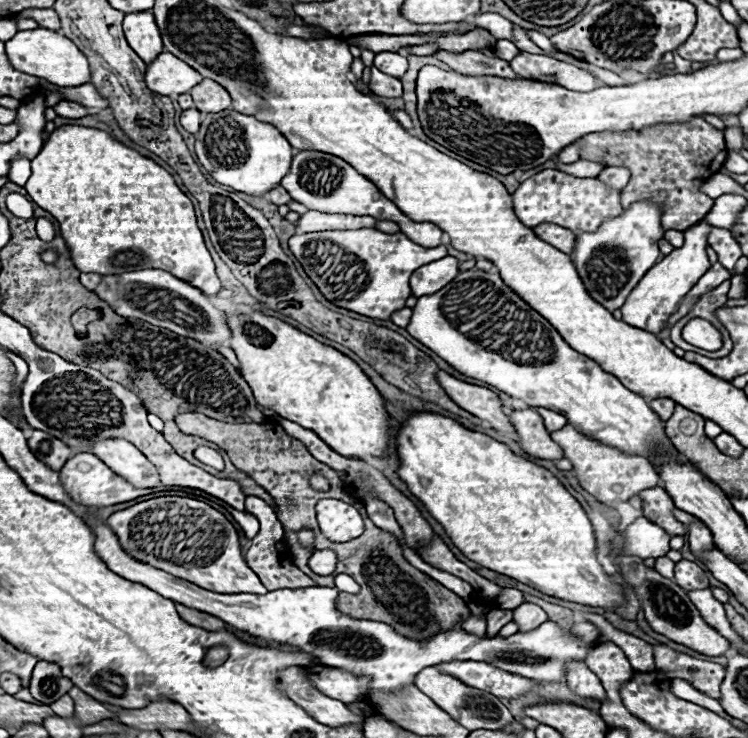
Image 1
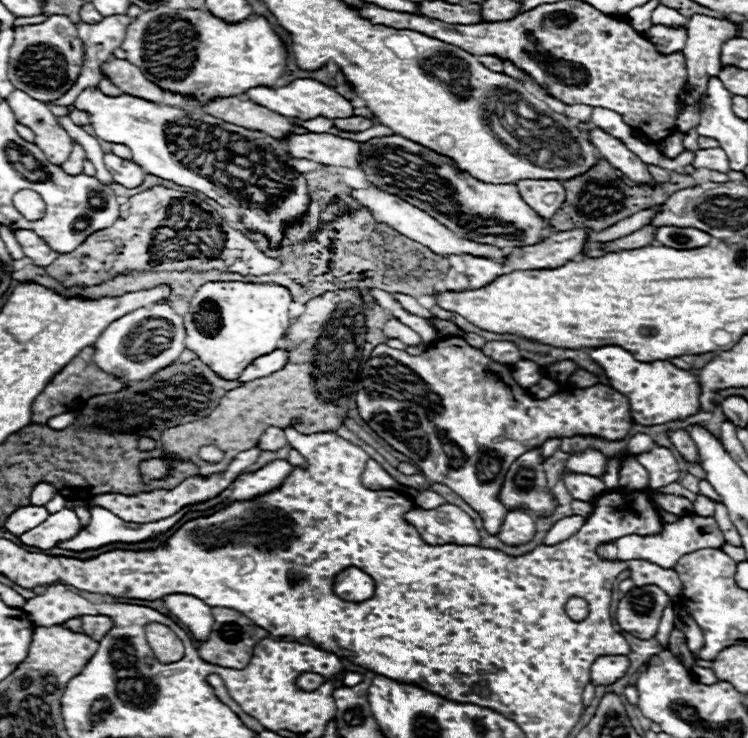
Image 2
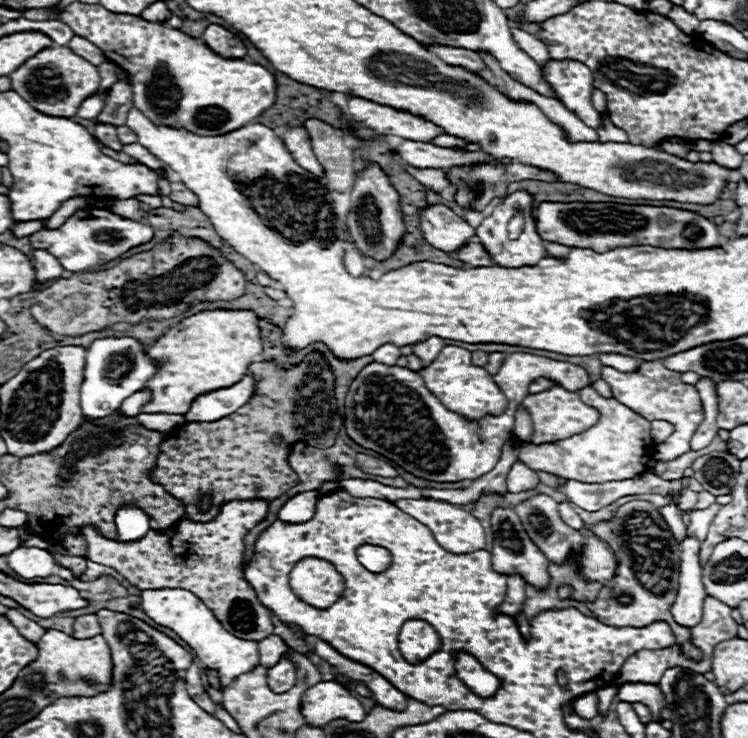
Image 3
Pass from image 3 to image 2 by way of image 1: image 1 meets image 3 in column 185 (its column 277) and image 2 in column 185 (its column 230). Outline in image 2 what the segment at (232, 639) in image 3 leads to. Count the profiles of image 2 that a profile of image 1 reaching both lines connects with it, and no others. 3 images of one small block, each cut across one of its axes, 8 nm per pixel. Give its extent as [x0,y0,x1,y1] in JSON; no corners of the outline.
[164,594,214,642]

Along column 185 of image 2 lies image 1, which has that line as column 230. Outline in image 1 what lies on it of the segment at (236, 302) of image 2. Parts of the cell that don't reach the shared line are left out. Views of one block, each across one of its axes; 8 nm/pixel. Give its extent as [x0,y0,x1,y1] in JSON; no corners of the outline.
[230,314,388,460]

